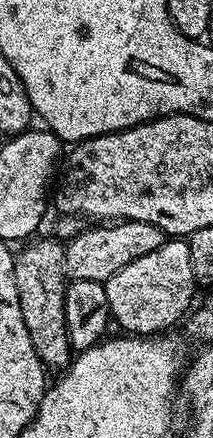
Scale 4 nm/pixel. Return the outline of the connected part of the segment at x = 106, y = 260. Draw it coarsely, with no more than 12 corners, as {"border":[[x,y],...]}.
{"border":[[89,225],[65,243],[66,280],[104,283],[165,232]]}

